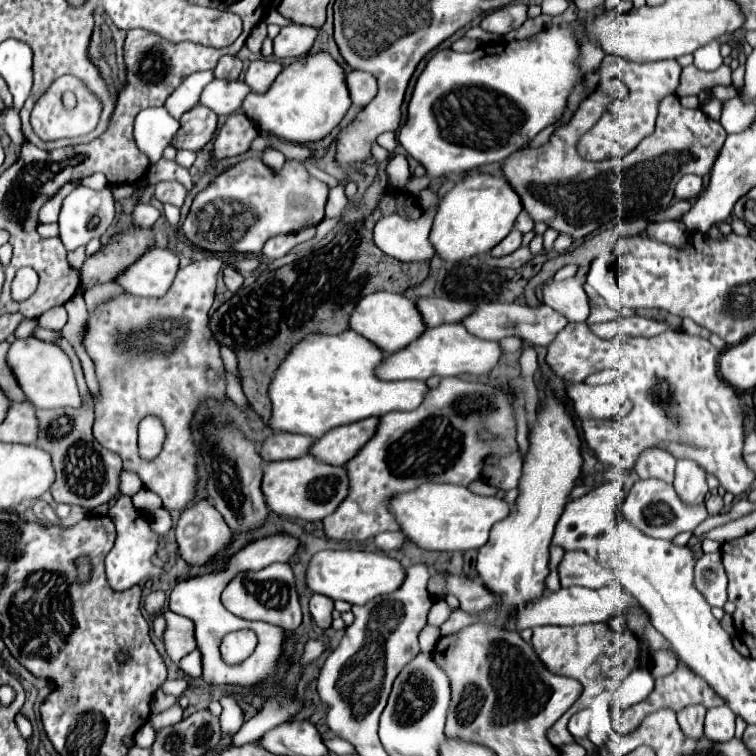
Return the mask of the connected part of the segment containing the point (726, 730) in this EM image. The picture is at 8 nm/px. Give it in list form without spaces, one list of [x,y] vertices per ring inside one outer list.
[[[727,706],[709,708],[705,716],[705,738],[715,742],[731,740],[735,732],[735,714]]]

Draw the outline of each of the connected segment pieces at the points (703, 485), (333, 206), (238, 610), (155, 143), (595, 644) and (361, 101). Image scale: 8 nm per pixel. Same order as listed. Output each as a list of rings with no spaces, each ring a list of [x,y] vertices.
[[[677,460],[673,486],[683,502],[699,504],[705,500],[709,490],[707,472],[703,472],[703,468],[699,468],[693,460]]]
[[[341,184],[341,186],[337,186],[337,188],[333,188],[333,190],[329,192],[329,200],[327,200],[327,212],[325,212],[325,216],[339,216],[339,214],[341,214],[343,206],[347,204],[343,186],[345,186],[345,184]]]
[[[271,564],[257,572],[239,574],[221,596],[221,602],[225,608],[245,620],[265,620],[269,624],[281,626],[285,630],[299,628],[301,624],[301,606],[299,606],[299,594],[295,586],[295,574],[289,564]]]
[[[145,108],[135,120],[135,140],[139,150],[149,156],[149,164],[157,164],[163,150],[171,144],[175,132],[179,130],[179,120],[171,118],[169,112],[161,108]]]
[[[603,622],[603,624],[581,624],[581,626],[537,626],[533,630],[531,642],[537,656],[551,672],[575,678],[583,684],[581,698],[549,730],[547,734],[549,740],[555,742],[557,748],[565,744],[573,744],[575,738],[567,730],[567,722],[579,710],[587,710],[589,734],[585,737],[593,741],[598,749],[605,746],[609,742],[609,736],[614,732],[610,728],[610,713],[615,711],[618,713],[621,710],[613,704],[613,698],[615,698],[615,692],[619,690],[621,680],[633,668],[649,670],[649,656],[643,650],[641,640],[631,630],[617,634],[607,622]]]
[[[349,72],[345,76],[351,100],[355,106],[367,106],[377,94],[377,80],[369,72]]]

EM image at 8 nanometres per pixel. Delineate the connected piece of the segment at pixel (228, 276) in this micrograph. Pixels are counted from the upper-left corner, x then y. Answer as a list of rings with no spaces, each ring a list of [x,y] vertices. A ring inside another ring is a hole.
[[[225,268],[223,270],[223,280],[225,280],[225,286],[231,290],[231,292],[237,292],[241,286],[243,286],[243,276],[241,274],[237,274],[235,270],[231,270],[231,268]]]

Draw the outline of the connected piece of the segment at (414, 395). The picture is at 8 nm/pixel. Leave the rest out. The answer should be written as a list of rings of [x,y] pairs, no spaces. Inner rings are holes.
[[[353,330],[337,336],[307,336],[293,346],[271,380],[271,428],[321,438],[337,426],[369,416],[381,418],[393,410],[415,410],[425,400],[429,386],[423,380],[379,380],[375,368],[383,362],[383,356],[389,354]]]

